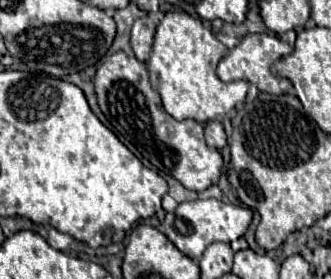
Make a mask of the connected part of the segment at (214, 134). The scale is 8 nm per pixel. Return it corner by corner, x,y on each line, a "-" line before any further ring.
209,121
205,123
205,139
211,147
217,147
217,149
223,149
227,145
227,137
225,137
225,129
223,129
223,123
221,121

